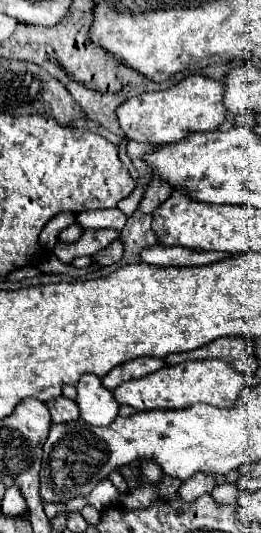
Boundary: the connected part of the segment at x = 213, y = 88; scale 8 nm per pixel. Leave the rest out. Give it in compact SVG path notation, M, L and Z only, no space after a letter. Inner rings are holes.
M190 75L170 89L158 93L142 93L128 99L122 103L122 107L118 107L116 115L128 139L144 141L150 145L174 143L186 137L188 131L216 131L222 127L228 115L222 97L224 83L204 75Z

